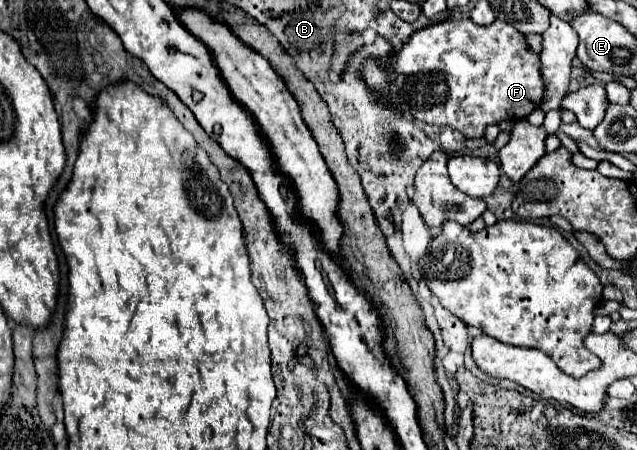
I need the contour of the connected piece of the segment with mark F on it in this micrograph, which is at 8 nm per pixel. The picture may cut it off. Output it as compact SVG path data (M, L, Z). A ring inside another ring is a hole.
M446 19L442 23L428 25L412 33L404 45L394 49L386 67L380 67L372 57L368 57L368 65L360 71L360 77L368 89L380 97L380 105L388 103L388 107L398 113L404 109L404 115L422 123L452 127L466 139L480 139L488 125L502 119L520 121L528 117L534 109L538 109L544 93L538 55L526 47L520 31L498 19L488 27L476 25L472 19Z

